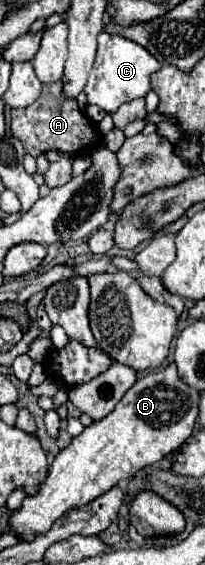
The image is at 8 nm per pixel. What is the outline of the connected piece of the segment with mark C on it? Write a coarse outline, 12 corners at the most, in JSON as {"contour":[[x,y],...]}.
{"contour":[[99,34],[85,94],[113,114],[143,98],[161,64],[135,42]]}

